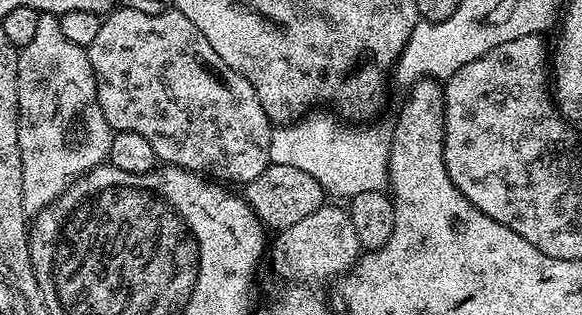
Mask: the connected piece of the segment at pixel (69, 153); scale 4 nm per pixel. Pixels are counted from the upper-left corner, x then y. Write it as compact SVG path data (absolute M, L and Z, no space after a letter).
M33 35L29 49L18 50L17 59L17 143L21 151L23 206L28 215L52 205L84 173L104 164L113 136L97 99L95 76L86 48L79 50L81 59L75 59L67 51L65 55L45 59L47 63L39 57L41 63L37 65L35 53L31 55L31 47L33 51L37 47L35 43L39 43L37 35Z

